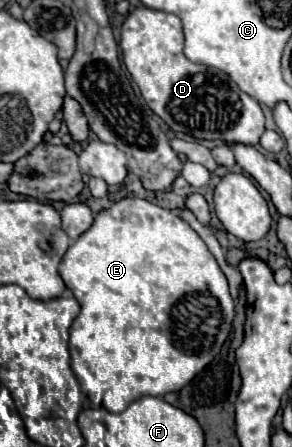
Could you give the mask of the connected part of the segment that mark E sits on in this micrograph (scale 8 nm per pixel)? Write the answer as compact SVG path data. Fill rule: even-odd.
M122 199L114 203L110 209L100 211L94 219L94 225L86 233L82 233L82 237L74 245L70 245L70 249L60 261L58 271L66 287L74 293L74 297L78 299L82 307L80 315L74 319L70 327L70 361L72 361L72 371L76 375L76 381L82 392L81 411L102 407L110 413L122 413L122 409L126 409L138 397L144 397L144 395L160 397L170 391L180 391L196 373L200 373L214 359L216 341L218 341L218 347L222 347L222 343L226 341L230 333L232 319L234 319L234 301L228 291L228 281L214 259L214 255L208 251L206 243L198 237L198 233L188 223L184 223L176 213L164 207L152 205L144 199Z

